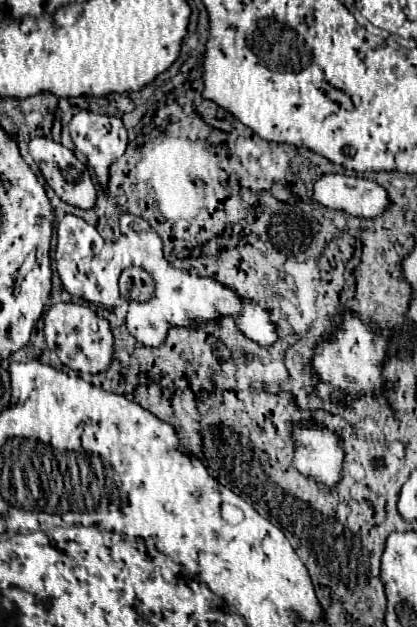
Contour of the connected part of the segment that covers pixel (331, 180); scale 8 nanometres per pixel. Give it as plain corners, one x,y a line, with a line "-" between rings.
325,174
317,180
313,186
313,200
331,210
341,210
359,218
377,218
389,206
389,194
383,186
345,174

